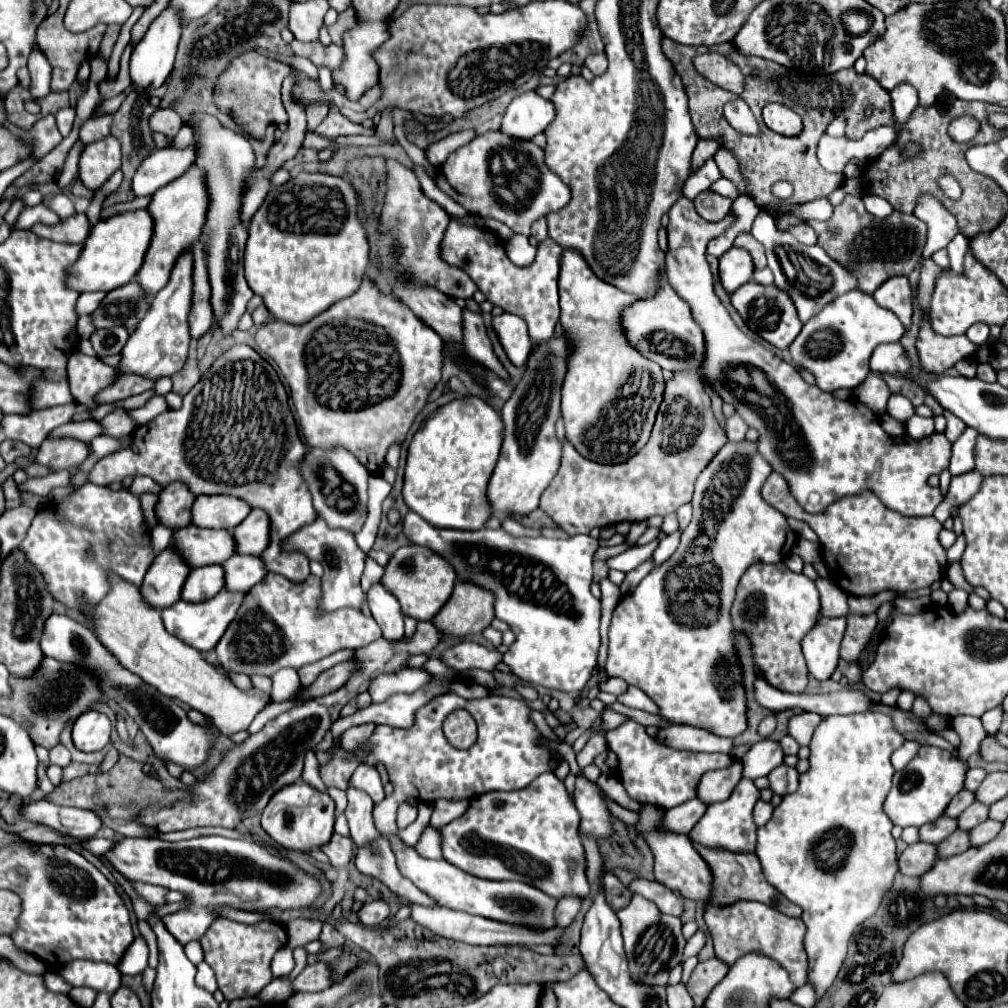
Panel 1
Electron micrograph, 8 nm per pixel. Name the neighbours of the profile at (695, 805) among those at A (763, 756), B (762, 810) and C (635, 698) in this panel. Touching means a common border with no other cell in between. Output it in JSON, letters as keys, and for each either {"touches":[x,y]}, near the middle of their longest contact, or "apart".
{"A":"apart","B":"apart","C":"apart"}

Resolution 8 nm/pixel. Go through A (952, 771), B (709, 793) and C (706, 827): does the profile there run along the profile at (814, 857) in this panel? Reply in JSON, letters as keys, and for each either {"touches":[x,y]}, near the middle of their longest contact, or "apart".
{"A":{"touches":[885,798]},"B":"apart","C":{"touches":[755,839]}}

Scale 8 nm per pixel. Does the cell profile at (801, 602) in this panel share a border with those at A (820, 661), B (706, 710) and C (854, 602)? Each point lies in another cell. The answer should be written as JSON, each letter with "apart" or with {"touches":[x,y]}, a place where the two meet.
{"A":{"touches":[802,649]},"B":{"touches":[737,586]},"C":"apart"}

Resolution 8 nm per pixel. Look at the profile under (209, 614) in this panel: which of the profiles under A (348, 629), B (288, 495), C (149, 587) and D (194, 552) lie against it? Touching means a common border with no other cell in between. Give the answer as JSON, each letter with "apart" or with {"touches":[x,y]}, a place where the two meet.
{"A":{"touches":[230,621]},"B":"apart","C":{"touches":[170,605]},"D":"apart"}

